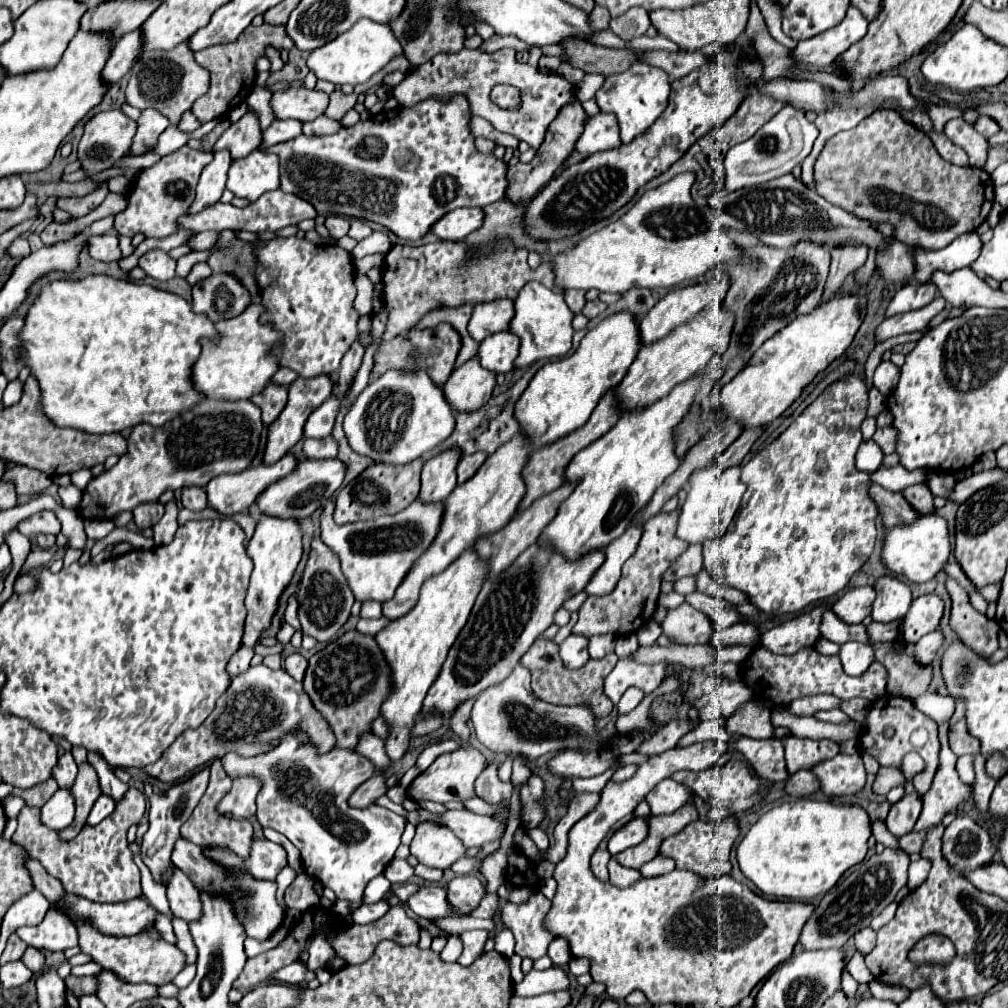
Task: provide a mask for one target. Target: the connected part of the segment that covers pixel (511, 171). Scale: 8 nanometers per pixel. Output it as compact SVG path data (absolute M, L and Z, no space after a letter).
M576 102L576 104L570 104L570 106L564 106L560 110L560 114L556 116L556 120L548 126L548 132L546 132L546 138L542 142L542 146L536 150L536 156L532 158L532 162L528 164L516 164L516 166L510 166L508 168L508 194L506 198L510 200L520 200L520 198L530 198L538 188L542 188L544 184L548 184L552 180L552 176L556 174L556 170L564 164L564 160L572 154L574 150L574 144L576 140L580 138L582 134L582 128L584 128L584 122L586 122L586 114L582 110L582 104Z

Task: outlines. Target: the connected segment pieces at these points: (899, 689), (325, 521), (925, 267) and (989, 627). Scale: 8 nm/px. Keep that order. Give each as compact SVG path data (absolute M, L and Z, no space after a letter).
M892 642L874 646L876 660L882 662L888 670L888 692L904 698L918 698L928 690L932 668L920 666L912 658L912 648L904 646L902 652L896 652Z
M332 500L324 502L322 506L320 538L340 558L342 572L346 574L356 600L360 602L388 602L394 598L394 592L404 582L410 566L414 566L420 554L424 554L424 550L434 542L444 516L444 502L426 504L422 500L414 500L398 514L380 516L370 522L338 526L333 519L334 507Z
M976 232L964 234L956 238L950 246L942 250L924 250L916 248L914 250L914 274L904 280L904 284L928 284L932 274L942 270L946 274L970 266L982 250L980 236Z
M950 576L946 580L946 590L952 598L950 628L974 652L990 658L998 650L998 622L988 620L984 614L976 612L968 602L968 592Z

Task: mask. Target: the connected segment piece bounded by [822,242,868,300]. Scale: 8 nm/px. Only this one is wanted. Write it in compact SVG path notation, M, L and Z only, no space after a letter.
M844 242L844 246L832 248L832 266L830 266L830 276L822 300L832 298L838 292L844 278L866 262L866 254L868 254L868 246L864 244L854 246L852 242Z

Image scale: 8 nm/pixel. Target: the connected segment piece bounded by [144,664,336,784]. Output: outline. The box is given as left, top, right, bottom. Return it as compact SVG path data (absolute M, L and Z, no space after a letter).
M264 664L250 666L246 672L232 678L228 690L218 698L212 714L202 722L200 728L184 732L160 758L160 762L146 766L144 772L166 784L174 784L180 778L208 766L212 760L222 760L224 754L236 752L240 756L256 756L274 750L280 738L288 732L300 732L314 742L318 754L326 754L336 748L336 736L328 722L312 706L302 684L284 674L284 670L270 670Z

